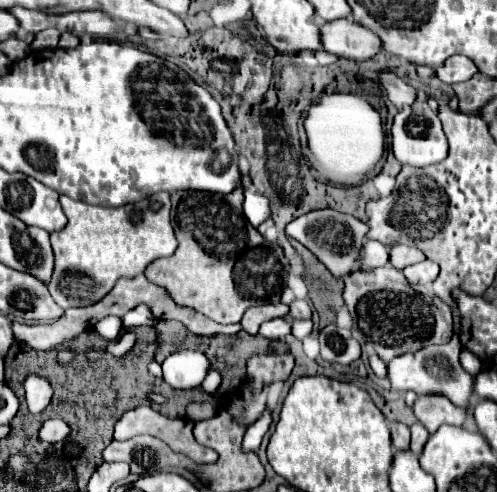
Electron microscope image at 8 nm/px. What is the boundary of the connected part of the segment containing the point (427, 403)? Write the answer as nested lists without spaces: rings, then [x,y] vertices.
[[[420,396],[414,402],[414,416],[426,426],[430,434],[434,434],[442,424],[462,426],[468,418],[468,412],[454,406],[444,396]]]

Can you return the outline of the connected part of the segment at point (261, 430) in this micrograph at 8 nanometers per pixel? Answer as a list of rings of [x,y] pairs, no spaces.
[[[264,410],[262,416],[256,422],[252,422],[250,428],[246,430],[246,434],[244,434],[244,450],[258,450],[258,446],[260,446],[264,434],[268,432],[270,424],[272,424],[272,414],[270,414],[270,410]]]

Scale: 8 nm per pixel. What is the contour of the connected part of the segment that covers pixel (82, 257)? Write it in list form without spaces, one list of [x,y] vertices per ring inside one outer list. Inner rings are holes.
[[[168,192],[118,208],[92,206],[68,196],[60,196],[60,202],[68,224],[60,232],[50,234],[56,268],[48,290],[54,302],[64,310],[96,304],[114,288],[118,278],[134,278],[142,274],[152,260],[172,256],[176,250]]]

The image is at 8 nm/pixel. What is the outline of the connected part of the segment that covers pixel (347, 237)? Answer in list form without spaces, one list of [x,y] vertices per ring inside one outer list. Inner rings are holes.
[[[332,208],[312,210],[286,226],[286,234],[304,244],[330,270],[334,278],[344,278],[354,270],[360,270],[360,252],[366,240],[366,232],[368,224],[350,214],[340,214]]]

